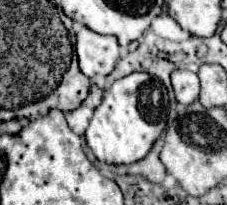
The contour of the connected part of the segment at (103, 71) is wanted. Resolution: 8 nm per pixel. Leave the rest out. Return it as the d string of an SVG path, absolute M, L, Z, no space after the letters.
M87 26L77 28L79 68L85 76L107 76L119 60L119 44L115 36L101 36Z

